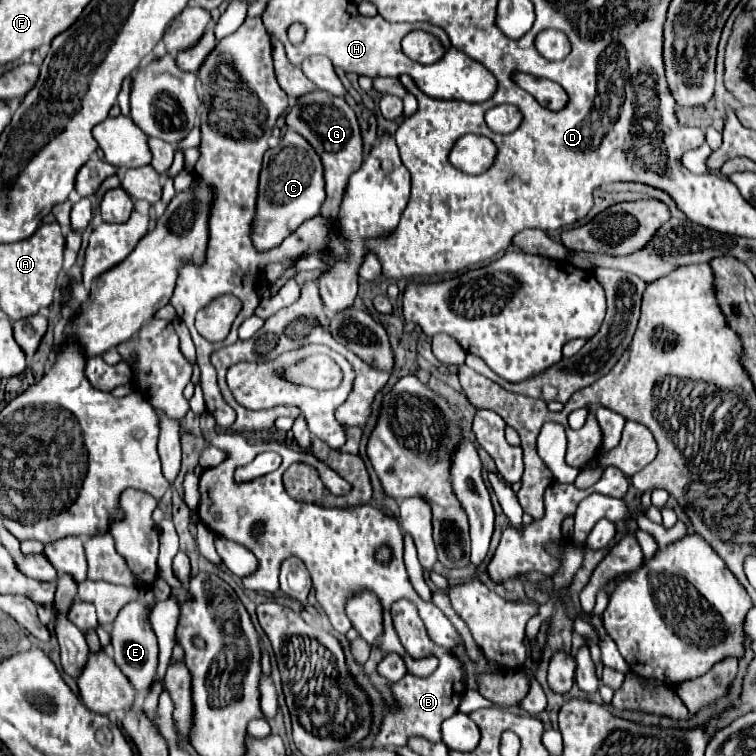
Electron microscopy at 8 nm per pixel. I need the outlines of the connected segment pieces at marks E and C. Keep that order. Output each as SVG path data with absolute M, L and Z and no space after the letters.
M131 602L123 612L119 612L115 626L111 630L111 646L113 646L113 658L115 664L121 668L121 672L129 678L133 688L137 692L149 692L151 684L157 678L157 664L159 664L159 648L157 648L157 636L149 628L147 622L147 606L143 602Z
M287 132L279 142L279 152L275 156L275 148L265 152L263 168L259 176L259 192L257 192L257 210L255 220L251 224L251 240L257 252L267 252L277 248L299 224L307 218L319 214L323 202L323 166L315 150L297 134Z

